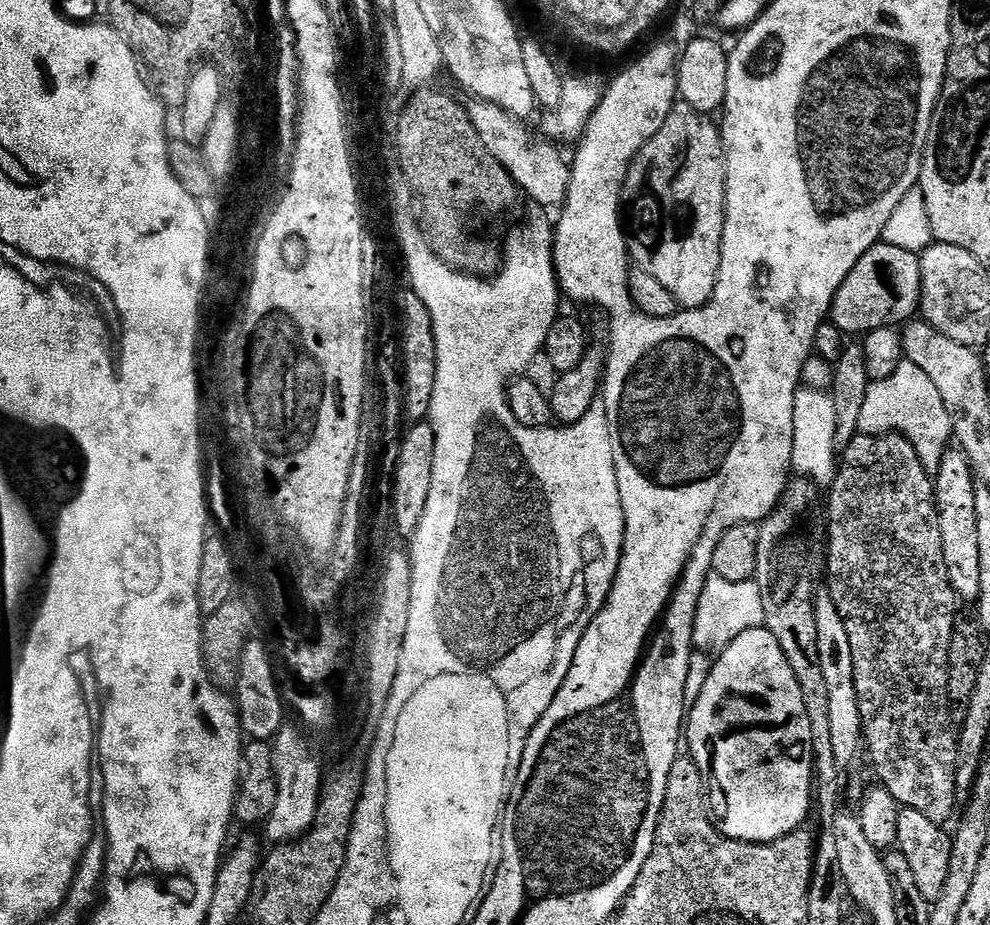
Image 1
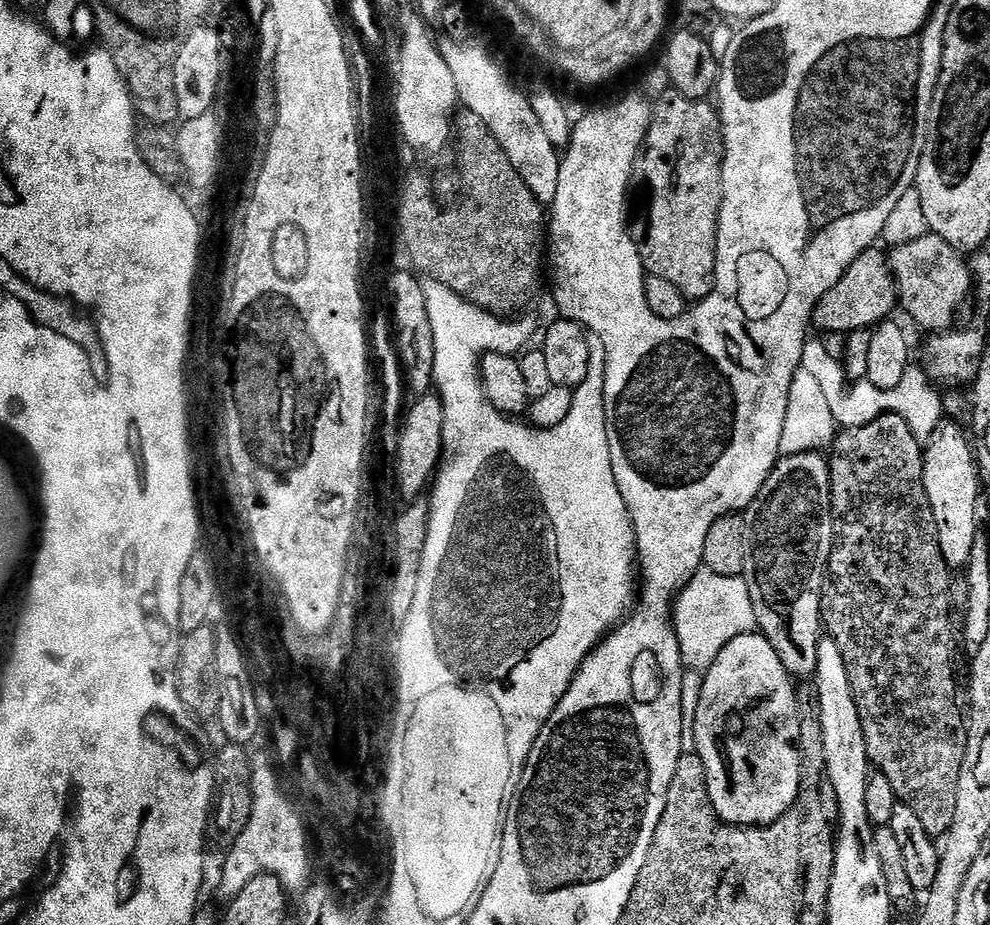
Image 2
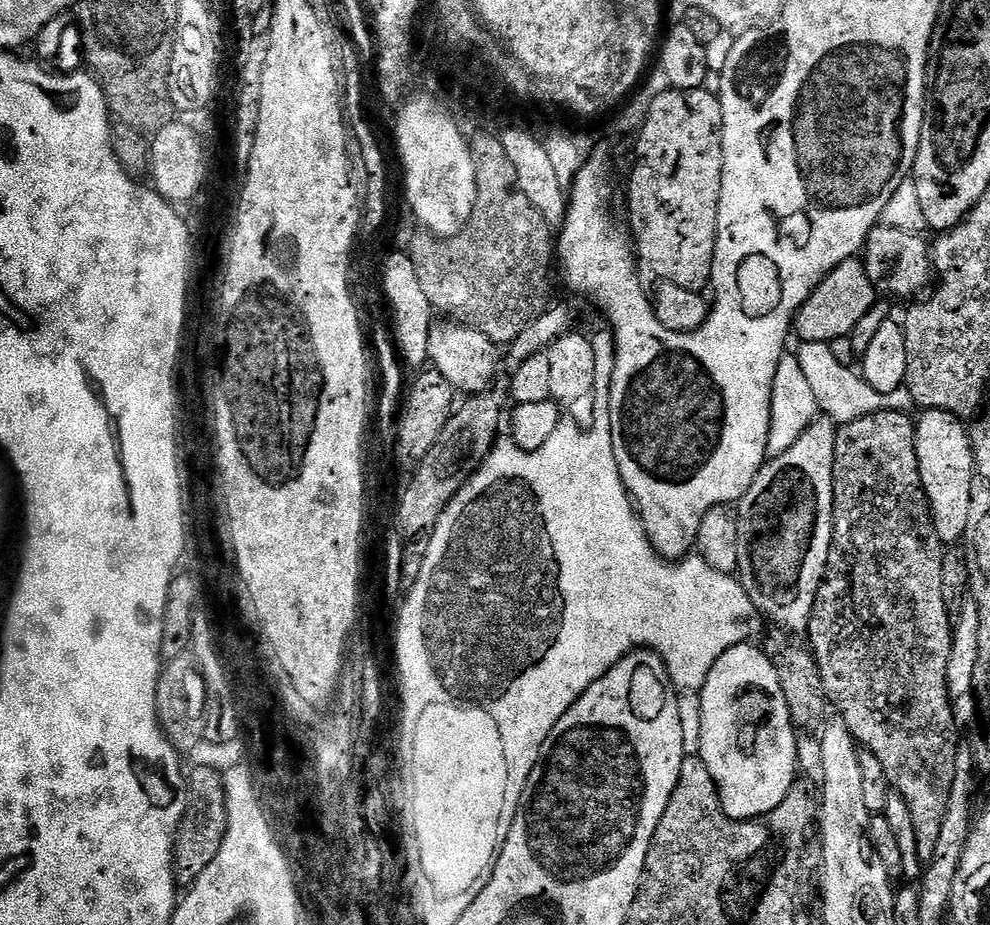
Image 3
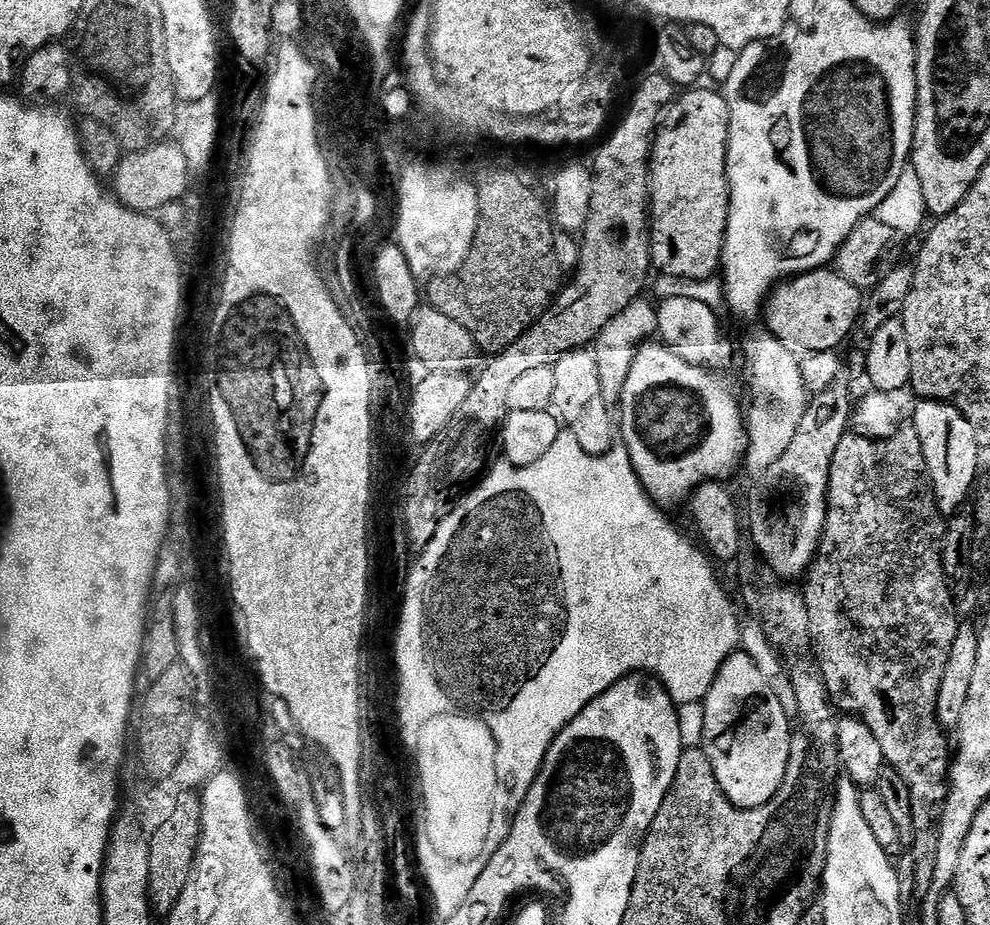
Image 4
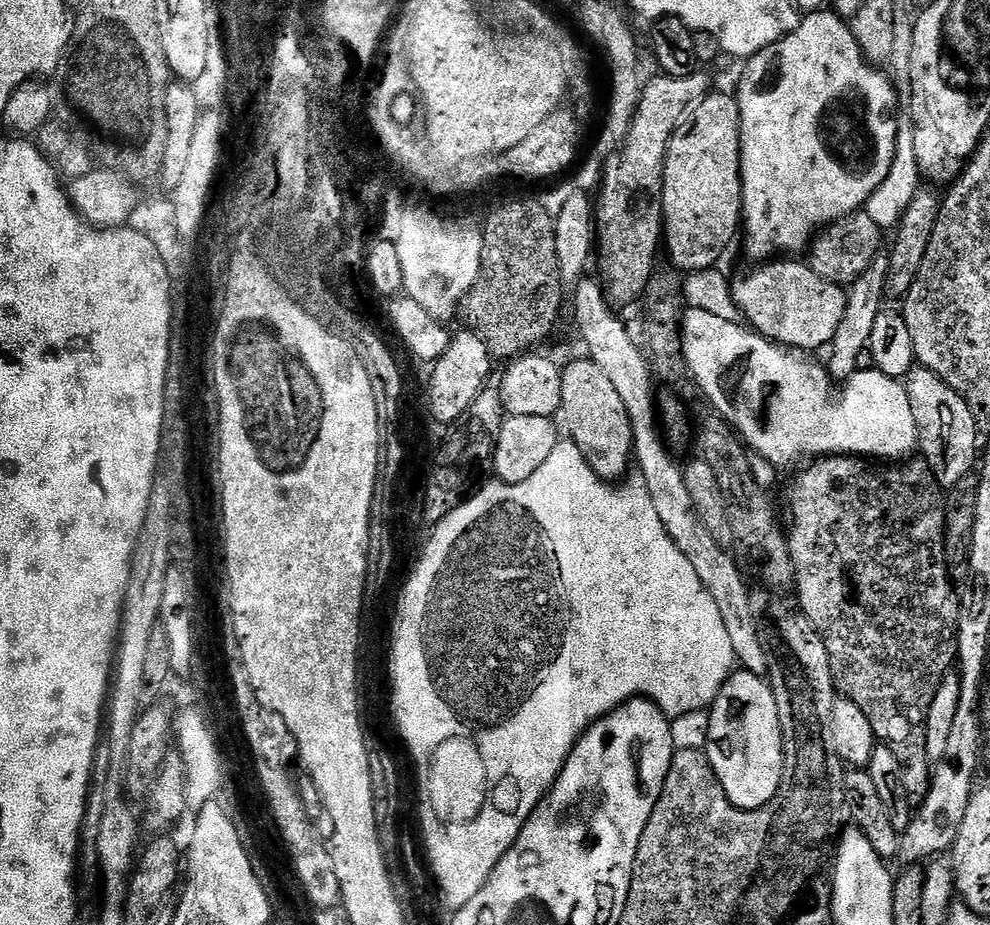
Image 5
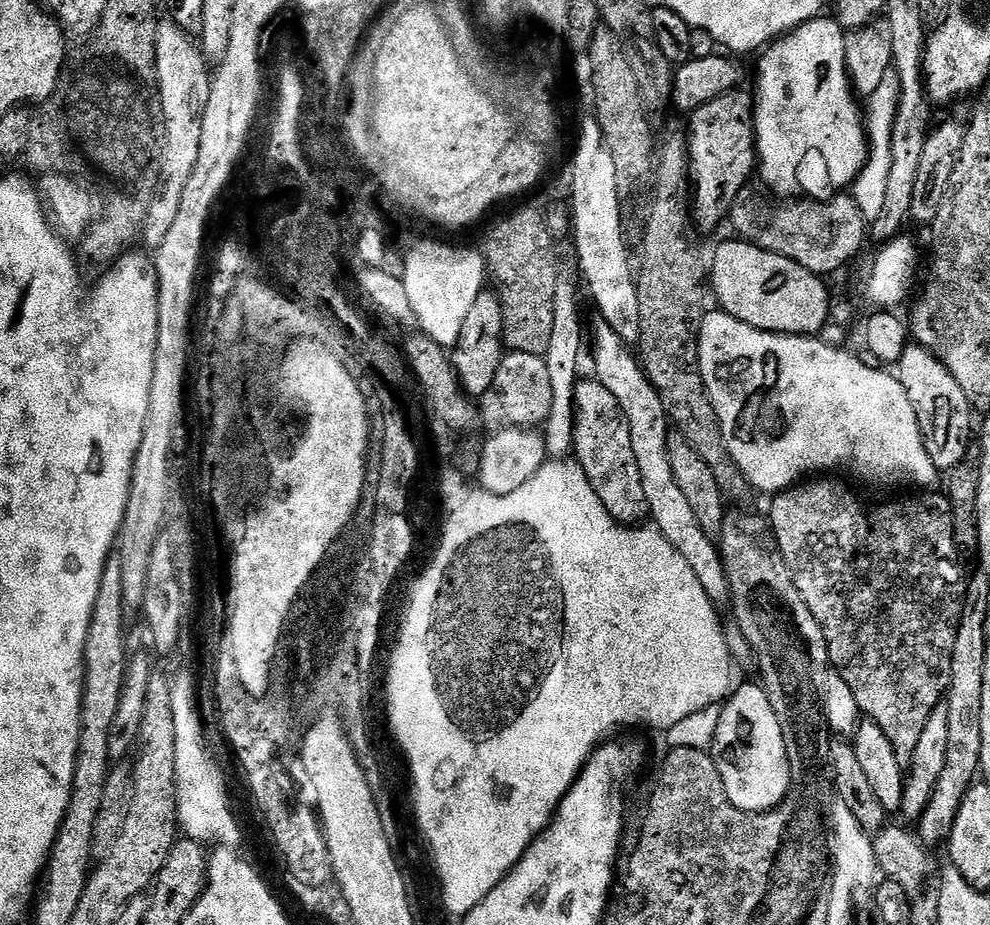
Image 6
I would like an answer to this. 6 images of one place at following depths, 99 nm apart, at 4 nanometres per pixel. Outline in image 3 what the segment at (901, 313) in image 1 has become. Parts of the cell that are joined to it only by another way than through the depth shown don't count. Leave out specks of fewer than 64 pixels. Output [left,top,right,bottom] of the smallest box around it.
[794,258,878,344]

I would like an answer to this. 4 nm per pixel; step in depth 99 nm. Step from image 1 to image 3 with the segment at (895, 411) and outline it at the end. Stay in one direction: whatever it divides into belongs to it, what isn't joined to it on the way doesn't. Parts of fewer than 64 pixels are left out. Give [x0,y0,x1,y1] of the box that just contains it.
[795,343,913,426]

